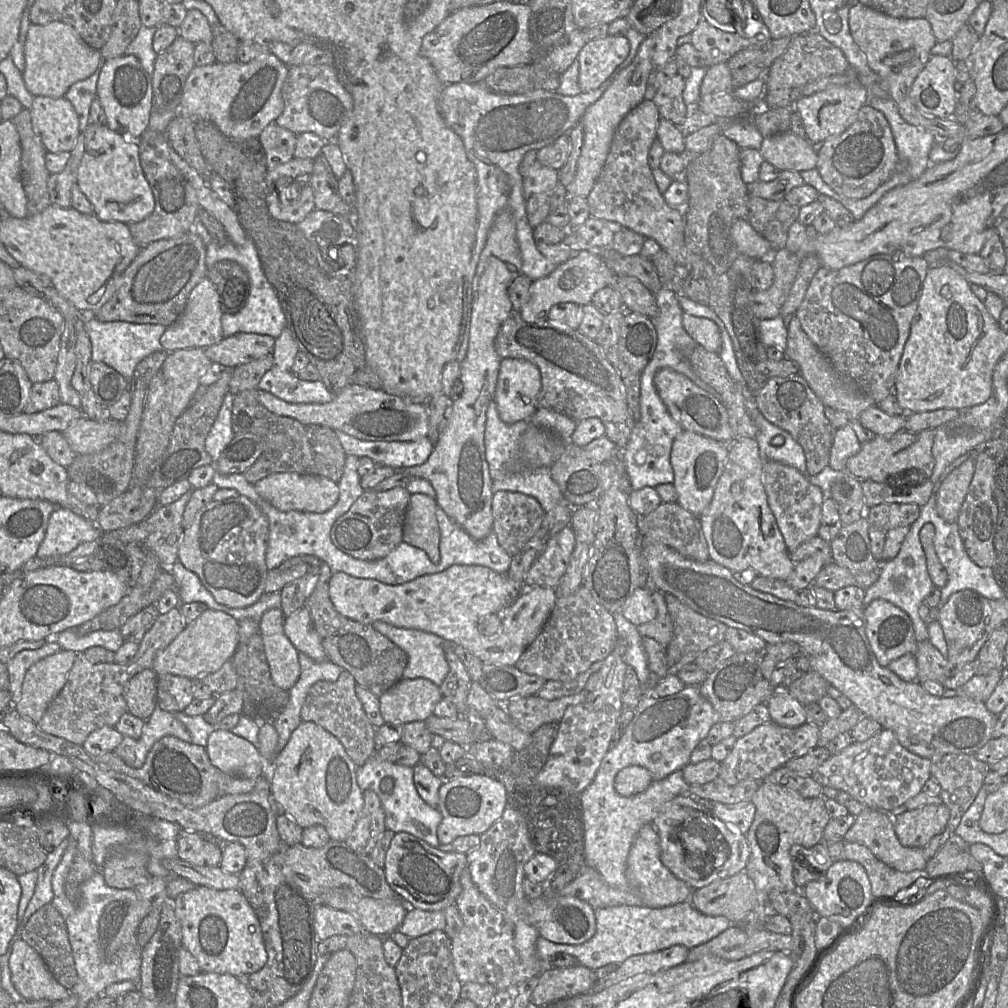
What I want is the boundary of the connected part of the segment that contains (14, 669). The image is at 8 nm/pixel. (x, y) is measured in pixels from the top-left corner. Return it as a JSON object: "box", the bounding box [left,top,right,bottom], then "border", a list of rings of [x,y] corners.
{"box":[6,638,62,706],"border":[[[53,638],[47,640],[47,643],[39,649],[24,649],[20,651],[6,664],[9,673],[9,691],[12,695],[13,706],[19,701],[22,693],[22,684],[28,669],[39,660],[62,650]]]}

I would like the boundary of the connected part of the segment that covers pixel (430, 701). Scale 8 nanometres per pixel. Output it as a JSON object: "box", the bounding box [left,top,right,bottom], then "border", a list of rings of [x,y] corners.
{"box":[379,679,443,723],"border":[[[401,679],[379,698],[385,723],[425,721],[443,698],[440,688],[428,679]]]}

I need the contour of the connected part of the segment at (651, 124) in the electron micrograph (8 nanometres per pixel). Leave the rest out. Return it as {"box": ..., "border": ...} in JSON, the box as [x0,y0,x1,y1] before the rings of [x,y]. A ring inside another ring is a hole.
{"box":[587,99,714,279],"border":[[[644,99],[633,108],[618,125],[606,158],[604,167],[595,182],[591,192],[587,196],[590,217],[605,219],[619,223],[645,238],[654,239],[661,248],[673,259],[675,264],[684,274],[689,274],[693,279],[710,278],[714,275],[714,269],[701,255],[688,250],[685,245],[685,217],[684,210],[672,208],[667,204],[652,175],[652,169],[648,163],[648,154],[651,145],[657,139],[657,128],[661,117],[652,100]]]}

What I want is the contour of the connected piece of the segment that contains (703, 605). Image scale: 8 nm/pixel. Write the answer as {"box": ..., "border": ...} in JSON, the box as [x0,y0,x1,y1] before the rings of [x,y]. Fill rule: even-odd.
{"box":[641,536,997,759],"border":[[[645,536],[641,537],[641,552],[645,560],[648,572],[648,585],[650,586],[651,589],[658,590],[664,594],[671,594],[675,596],[677,599],[679,599],[683,604],[687,605],[692,610],[694,610],[695,612],[705,617],[722,622],[728,627],[741,629],[748,633],[754,634],[762,638],[767,644],[777,644],[783,642],[796,643],[800,648],[800,654],[805,655],[809,660],[810,671],[815,671],[819,673],[824,679],[826,679],[830,683],[830,685],[832,685],[840,692],[842,692],[852,702],[853,706],[862,713],[864,717],[868,717],[875,720],[881,725],[883,729],[891,730],[895,734],[895,737],[898,740],[899,744],[912,754],[927,759],[931,759],[934,756],[942,756],[945,754],[975,754],[976,751],[978,751],[981,747],[983,747],[992,738],[992,731],[997,716],[989,712],[985,703],[978,702],[973,699],[962,696],[956,696],[953,698],[932,696],[928,692],[926,692],[926,690],[922,687],[922,683],[918,682],[917,680],[914,682],[905,682],[902,679],[900,679],[895,673],[889,670],[887,667],[883,667],[878,663],[877,658],[866,636],[865,622],[864,622],[864,608],[851,609],[849,611],[837,611],[837,610],[825,610],[817,607],[799,606],[795,602],[782,600],[769,593],[755,590],[750,585],[738,582],[733,577],[733,572],[731,570],[714,562],[711,559],[701,562],[684,557],[677,551],[667,547],[666,545],[652,539],[648,539]]]}

